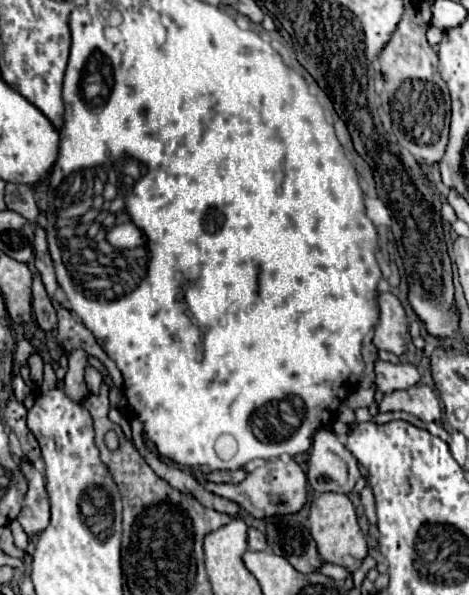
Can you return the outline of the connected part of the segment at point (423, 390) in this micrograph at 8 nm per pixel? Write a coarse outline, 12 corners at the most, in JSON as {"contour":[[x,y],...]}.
{"contour":[[425,384],[397,390],[381,412],[405,410],[423,422],[441,420],[439,396]]}

